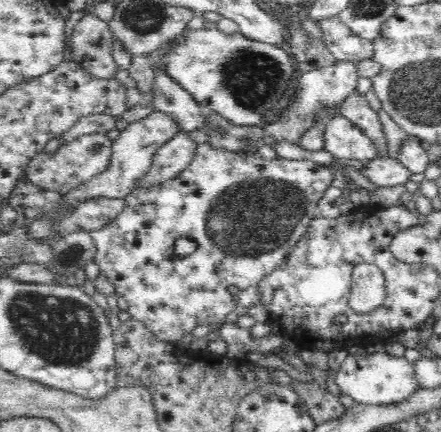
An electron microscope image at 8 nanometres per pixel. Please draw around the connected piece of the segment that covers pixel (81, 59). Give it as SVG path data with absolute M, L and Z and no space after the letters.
M97 16L82 19L71 33L72 60L96 79L115 79L121 77L118 64L115 63L115 42L109 24L102 22Z

